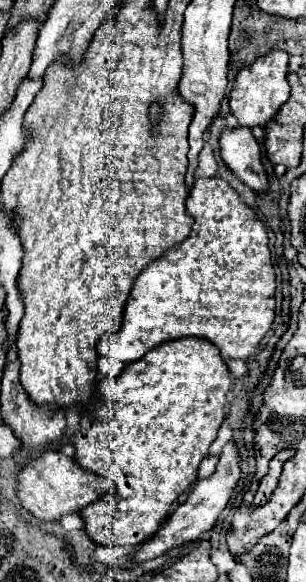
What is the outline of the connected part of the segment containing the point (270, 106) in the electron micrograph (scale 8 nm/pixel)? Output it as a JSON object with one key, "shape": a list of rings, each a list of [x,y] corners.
{"shape":[[[270,51],[264,57],[258,57],[252,65],[244,67],[232,85],[230,91],[230,109],[232,115],[238,119],[240,125],[244,127],[264,127],[268,125],[280,111],[280,107],[288,101],[290,97],[290,87],[288,87],[288,53],[286,51]]]}

